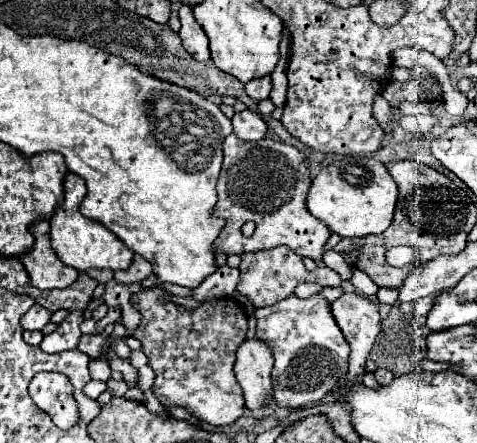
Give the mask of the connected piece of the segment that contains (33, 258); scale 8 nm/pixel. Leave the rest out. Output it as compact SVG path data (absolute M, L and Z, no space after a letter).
M36 221L30 225L32 235L36 237L34 249L20 257L24 263L30 283L38 289L64 289L78 279L78 271L64 265L54 249L50 247L50 223Z

